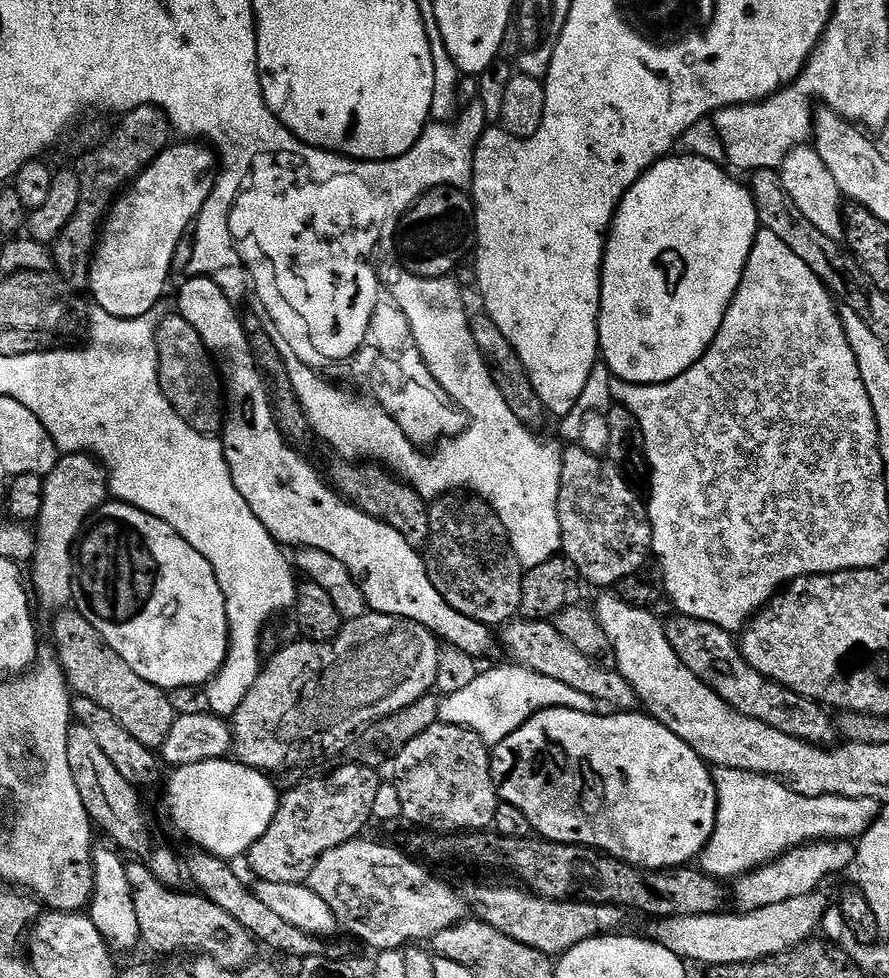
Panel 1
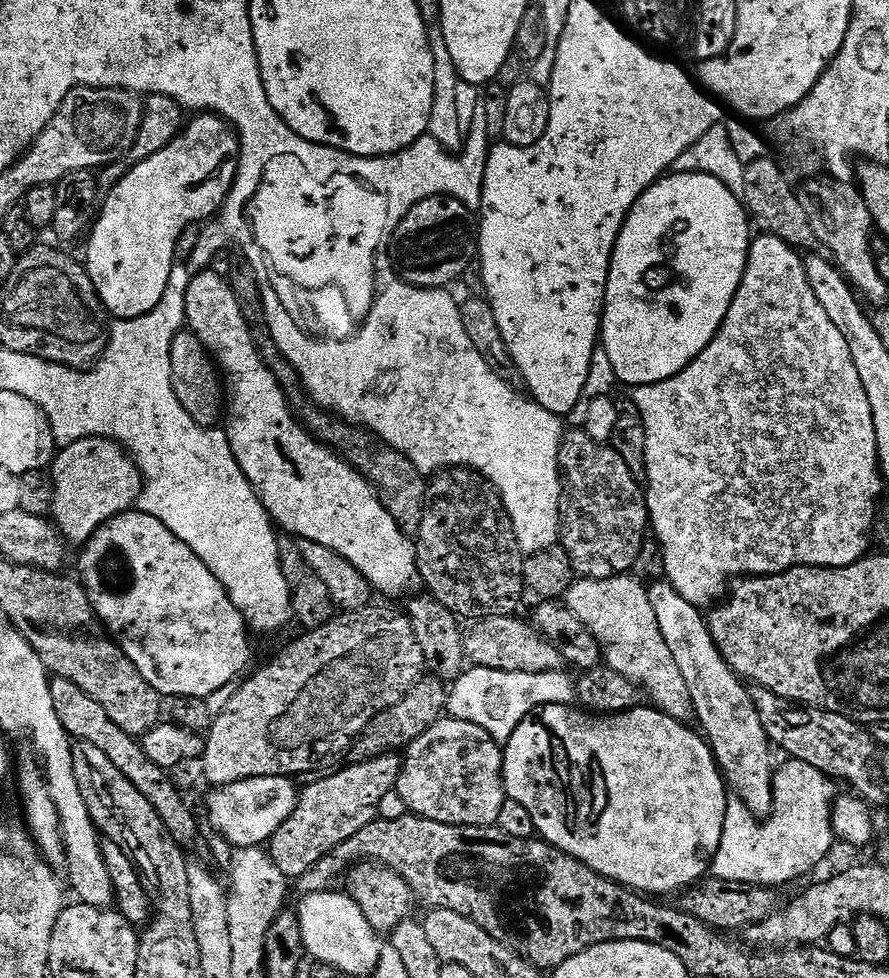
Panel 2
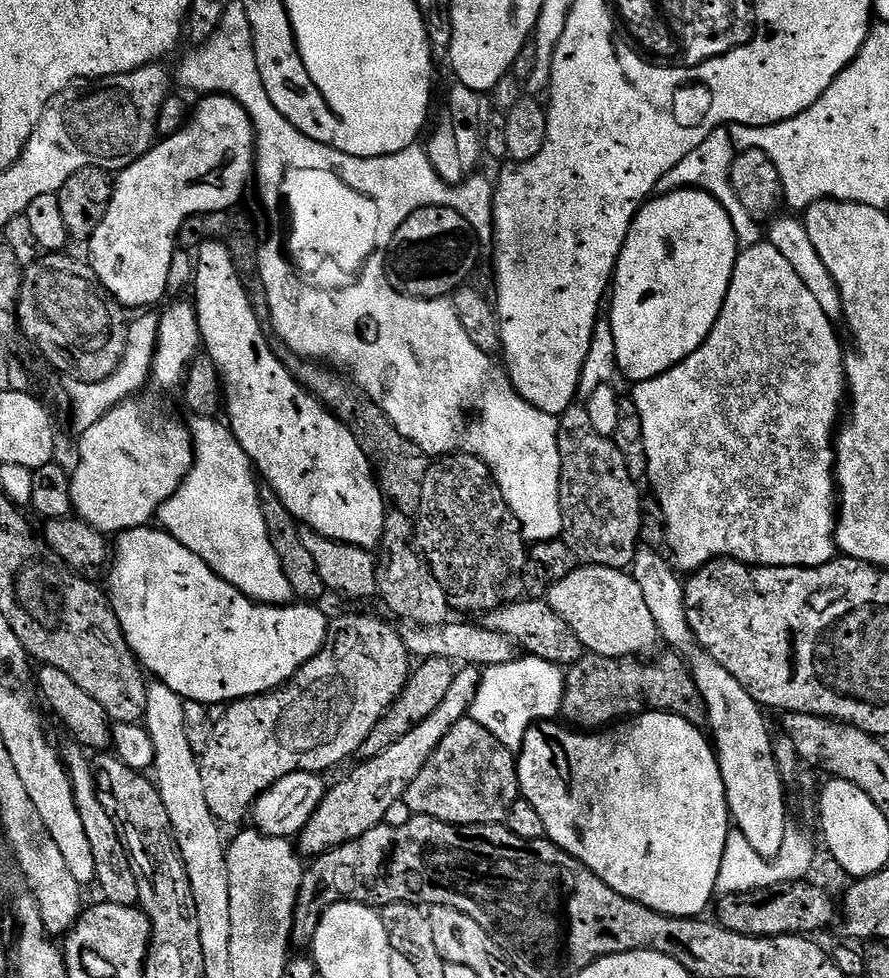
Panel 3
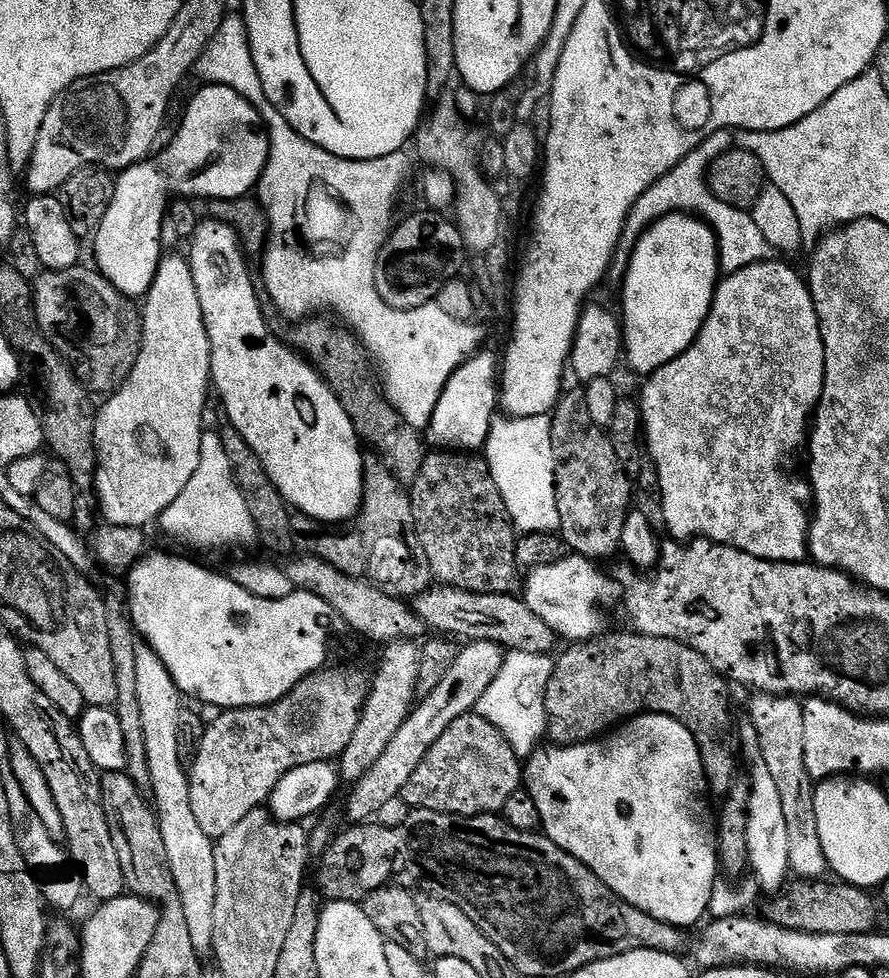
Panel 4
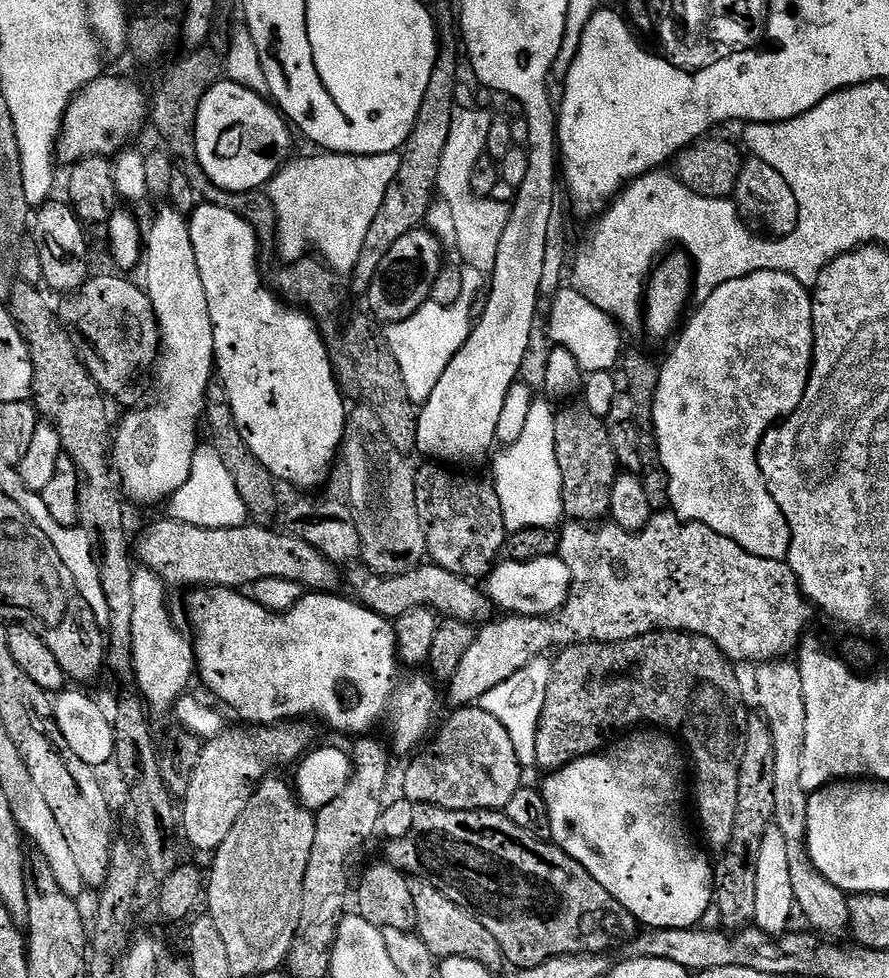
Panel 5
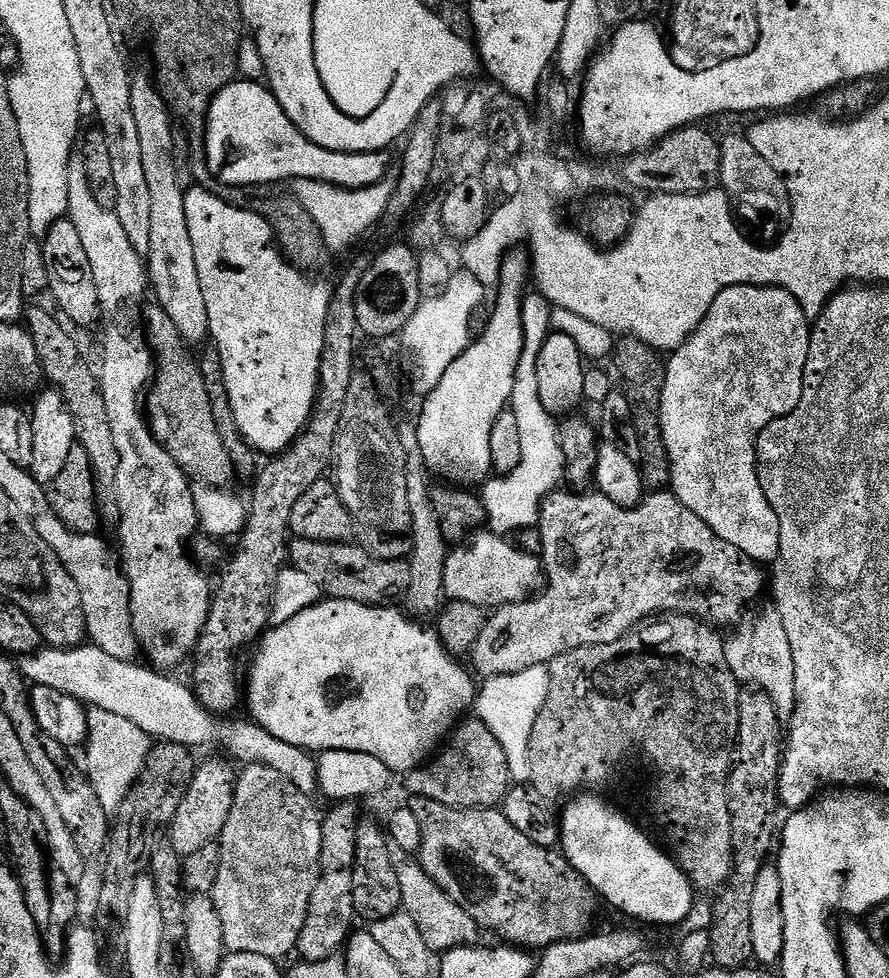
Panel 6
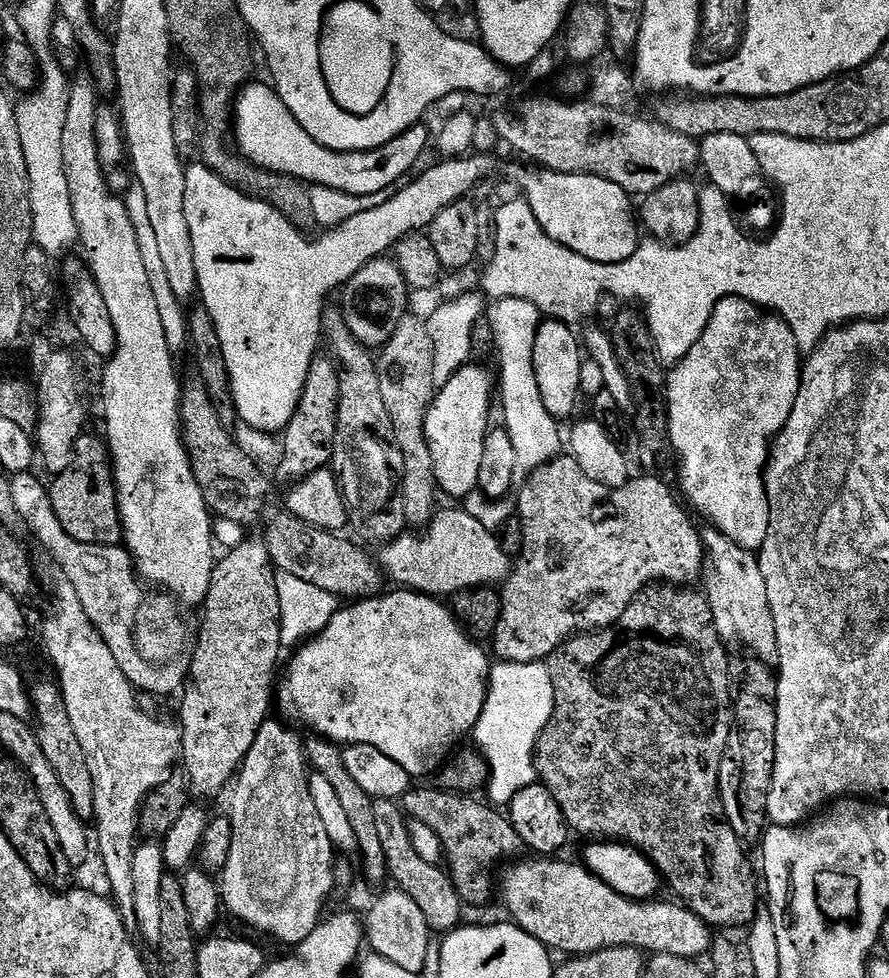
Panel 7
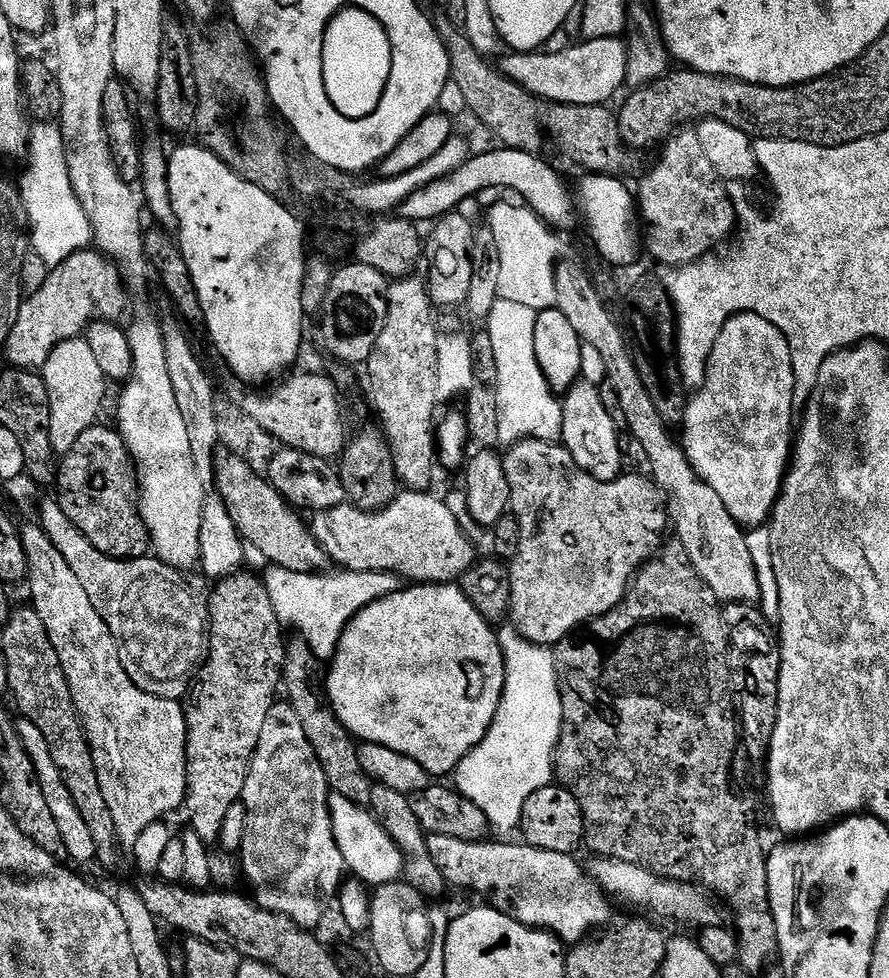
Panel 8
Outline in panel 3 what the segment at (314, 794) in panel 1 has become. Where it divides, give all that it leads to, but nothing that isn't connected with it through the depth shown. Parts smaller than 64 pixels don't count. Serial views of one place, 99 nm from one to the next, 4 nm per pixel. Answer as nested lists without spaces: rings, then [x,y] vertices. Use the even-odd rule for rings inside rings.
[[[475,666],[461,667],[453,675],[450,686],[440,700],[440,705],[431,714],[425,716],[406,734],[402,734],[398,742],[383,748],[377,756],[369,756],[360,762],[364,764],[358,765],[349,776],[342,777],[328,793],[325,791],[313,807],[312,816],[299,829],[299,855],[304,858],[321,856],[331,848],[337,848],[339,844],[357,840],[359,836],[366,834],[366,830],[384,823],[384,814],[394,796],[392,791],[411,780],[428,760],[433,749],[440,744],[445,733],[459,720],[469,715],[471,700],[477,685],[480,684],[481,675],[481,669]]]

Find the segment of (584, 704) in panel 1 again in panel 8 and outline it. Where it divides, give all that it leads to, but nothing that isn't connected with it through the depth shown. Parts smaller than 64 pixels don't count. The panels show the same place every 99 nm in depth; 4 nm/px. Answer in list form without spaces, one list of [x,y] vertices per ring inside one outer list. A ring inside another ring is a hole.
[[[511,624],[503,625],[497,636],[504,655],[504,693],[486,738],[456,767],[454,787],[486,814],[495,831],[515,833],[526,798],[553,783],[556,744],[564,719],[553,649],[532,644]]]

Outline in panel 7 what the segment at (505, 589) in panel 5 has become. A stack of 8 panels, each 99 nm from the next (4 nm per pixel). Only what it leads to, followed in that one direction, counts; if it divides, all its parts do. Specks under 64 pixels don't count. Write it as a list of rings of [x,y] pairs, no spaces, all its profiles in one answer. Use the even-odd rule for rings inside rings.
[[[452,506],[437,511],[429,524],[423,529],[421,536],[408,536],[401,534],[395,540],[389,540],[378,555],[378,563],[384,569],[387,579],[392,580],[393,585],[404,590],[423,592],[425,596],[437,598],[451,598],[457,592],[465,592],[471,588],[486,588],[499,585],[508,579],[514,564],[510,556],[503,552],[497,533],[493,529],[482,526],[478,518],[471,516],[467,510],[460,506]]]

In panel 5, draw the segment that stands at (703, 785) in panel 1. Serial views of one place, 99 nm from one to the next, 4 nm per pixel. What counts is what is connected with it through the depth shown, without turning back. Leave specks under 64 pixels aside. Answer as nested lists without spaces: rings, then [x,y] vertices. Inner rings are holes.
[[[636,730],[625,736],[628,737],[625,740],[617,739],[607,750],[594,756],[578,756],[575,760],[570,760],[564,768],[559,768],[557,772],[549,772],[543,777],[545,779],[544,784],[542,783],[544,801],[550,810],[551,843],[561,848],[566,854],[570,854],[574,862],[586,866],[586,870],[590,870],[590,874],[598,878],[598,882],[602,882],[602,886],[606,886],[606,890],[610,890],[610,894],[614,894],[614,898],[622,902],[624,909],[645,929],[697,927],[703,921],[700,919],[710,912],[714,904],[714,864],[711,859],[708,861],[696,849],[696,844],[688,833],[688,824],[684,821],[685,749],[678,743],[677,737],[663,730]]]

